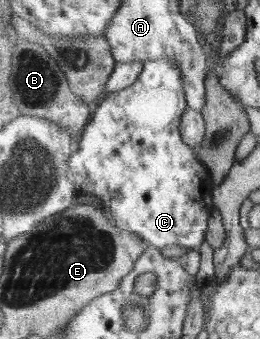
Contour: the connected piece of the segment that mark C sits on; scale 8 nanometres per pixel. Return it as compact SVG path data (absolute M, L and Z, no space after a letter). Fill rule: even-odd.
M167 59L149 61L132 87L103 96L75 146L70 162L79 195L93 195L100 199L101 205L109 208L116 225L138 234L158 250L174 245L195 250L200 248L215 209L212 193L216 185L211 173L199 161L196 150L183 139L180 131L187 108L183 73L179 67Z

